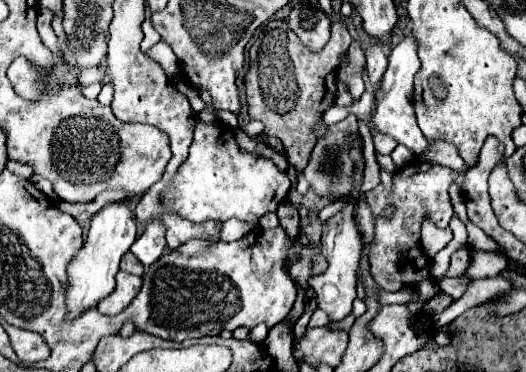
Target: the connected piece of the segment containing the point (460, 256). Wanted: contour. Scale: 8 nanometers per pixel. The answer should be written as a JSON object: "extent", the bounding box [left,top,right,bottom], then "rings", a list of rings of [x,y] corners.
{"extent":[446,248,472,278],"rings":[[[460,248],[452,254],[450,258],[450,268],[446,272],[446,278],[458,278],[458,276],[464,276],[464,272],[468,270],[472,258],[470,258],[470,248]]]}

